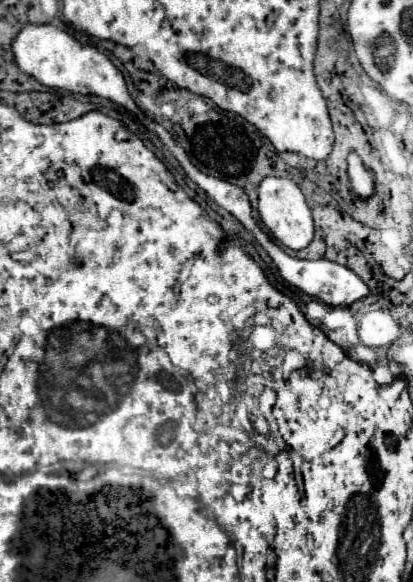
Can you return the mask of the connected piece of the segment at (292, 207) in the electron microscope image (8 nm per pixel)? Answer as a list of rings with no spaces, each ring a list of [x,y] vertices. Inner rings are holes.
[[[264,178],[260,184],[260,218],[286,248],[306,248],[314,240],[314,218],[298,184],[290,178]]]

